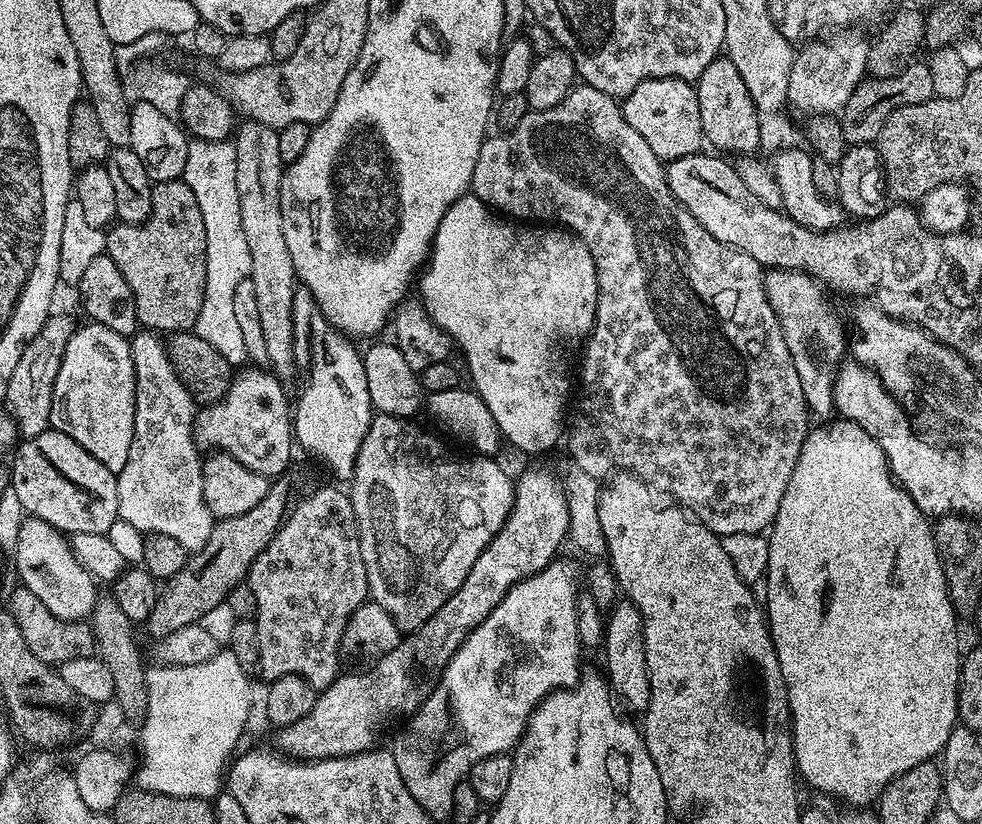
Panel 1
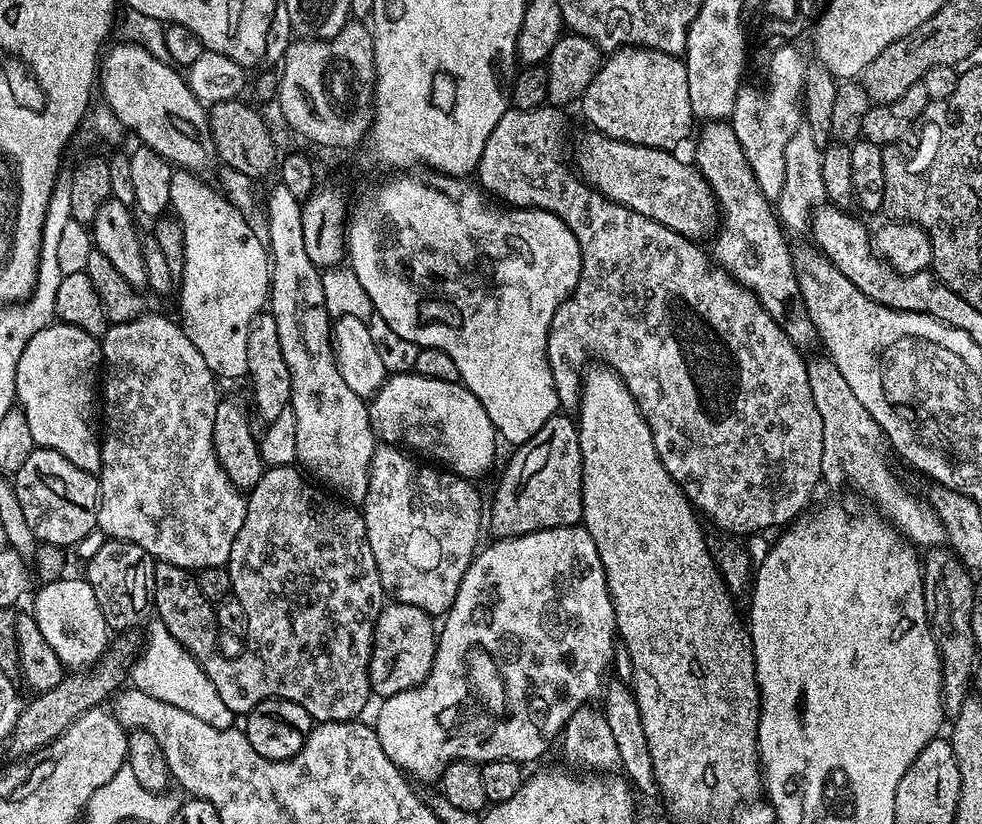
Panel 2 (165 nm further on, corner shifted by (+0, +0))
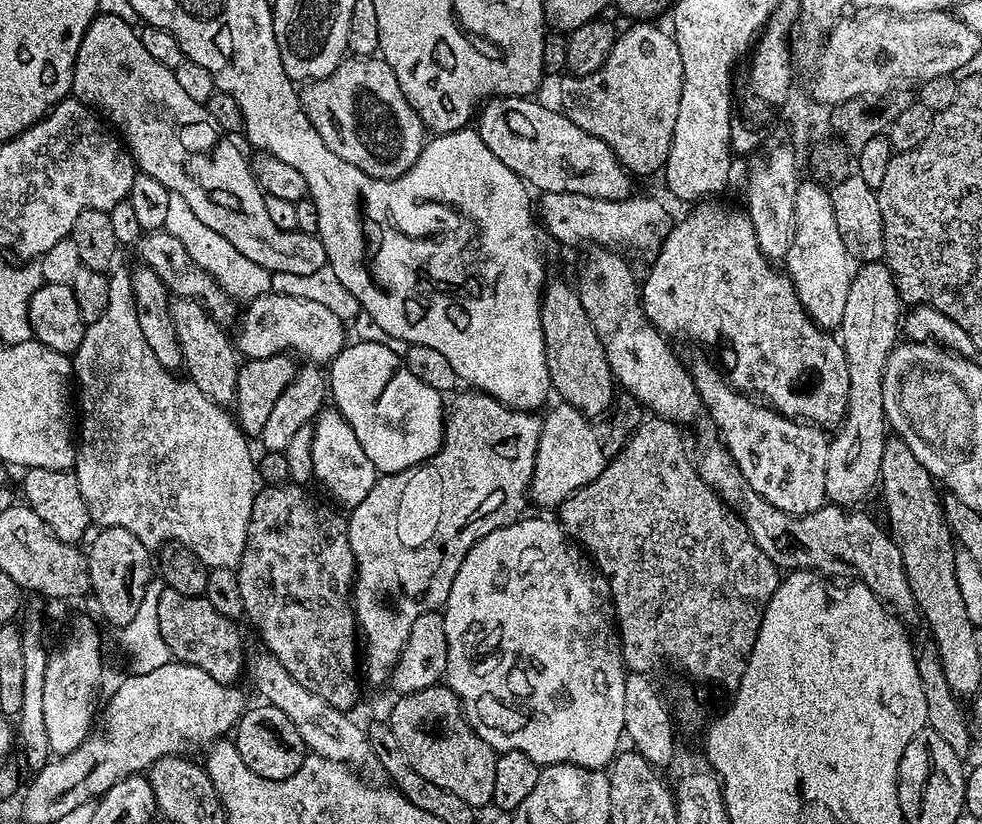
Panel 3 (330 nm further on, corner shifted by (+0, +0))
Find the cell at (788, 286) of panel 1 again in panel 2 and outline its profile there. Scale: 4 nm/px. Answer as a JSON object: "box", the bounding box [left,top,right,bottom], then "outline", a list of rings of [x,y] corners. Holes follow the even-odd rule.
{"box":[807,354,946,550],"outline":[[[819,354],[813,360],[807,361],[808,377],[810,378],[810,394],[814,394],[814,406],[818,406],[818,415],[822,418],[822,470],[820,475],[823,483],[833,484],[840,488],[843,484],[849,484],[852,488],[857,488],[860,492],[865,492],[874,503],[877,504],[879,515],[883,516],[909,544],[920,550],[939,549],[945,543],[946,533],[938,514],[932,509],[931,504],[920,500],[914,493],[908,492],[908,488],[896,477],[896,472],[892,469],[892,464],[888,461],[890,457],[890,445],[884,439],[884,431],[870,418],[866,406],[858,402],[858,397],[854,395],[854,390],[850,390],[850,385],[846,383],[846,378],[842,378],[842,373],[834,362],[829,360],[827,355]]]}

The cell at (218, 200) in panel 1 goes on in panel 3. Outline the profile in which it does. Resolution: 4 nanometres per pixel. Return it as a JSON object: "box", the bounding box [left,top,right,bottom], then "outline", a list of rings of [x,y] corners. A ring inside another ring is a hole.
{"box":[163,192,272,302],"outline":[[[170,192],[170,202],[166,206],[166,222],[163,231],[169,232],[174,238],[183,244],[187,254],[202,270],[206,271],[220,284],[221,289],[236,302],[247,302],[257,300],[260,296],[268,295],[271,286],[272,273],[262,266],[250,262],[246,254],[238,254],[222,234],[210,230],[210,226],[205,226],[190,210],[186,198],[182,194]]]}

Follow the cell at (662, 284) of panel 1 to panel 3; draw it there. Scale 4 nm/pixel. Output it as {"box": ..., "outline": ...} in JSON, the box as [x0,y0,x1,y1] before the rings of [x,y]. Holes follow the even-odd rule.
{"box":[691,364,828,516],"outline":[[[712,364],[691,365],[692,381],[704,400],[704,410],[730,450],[738,470],[770,506],[791,516],[823,508],[826,494],[828,441],[825,429],[783,416],[748,394],[741,394]]]}

